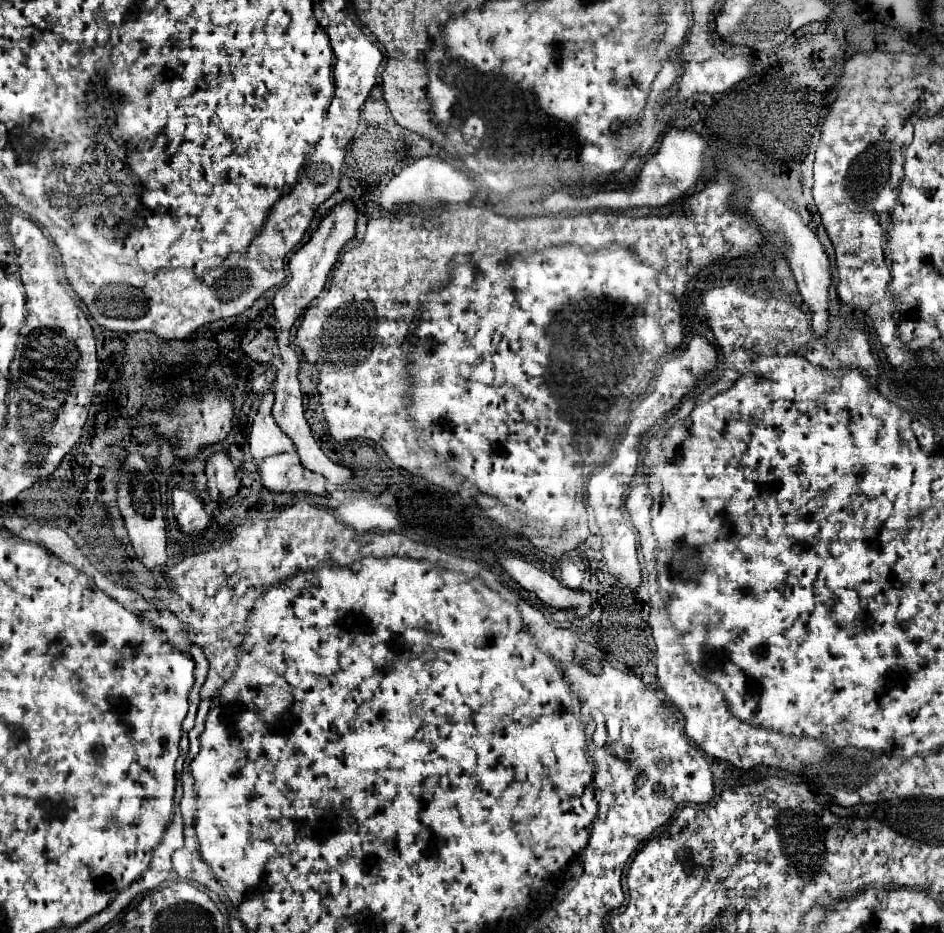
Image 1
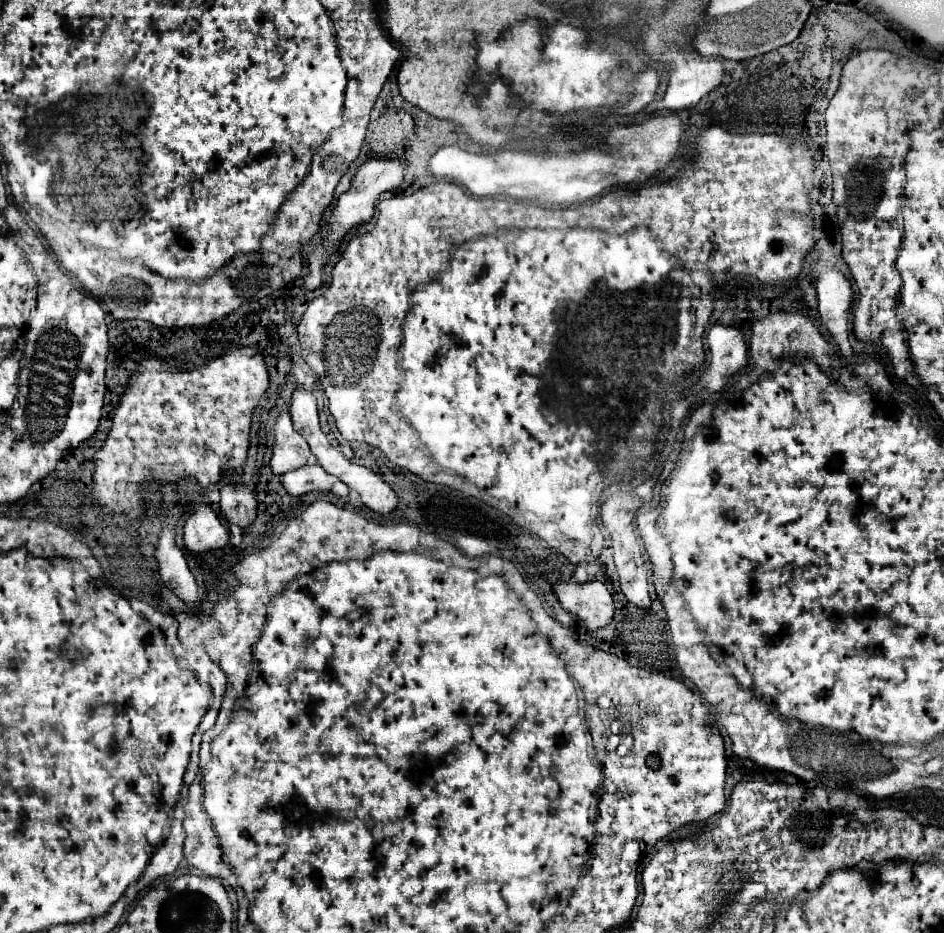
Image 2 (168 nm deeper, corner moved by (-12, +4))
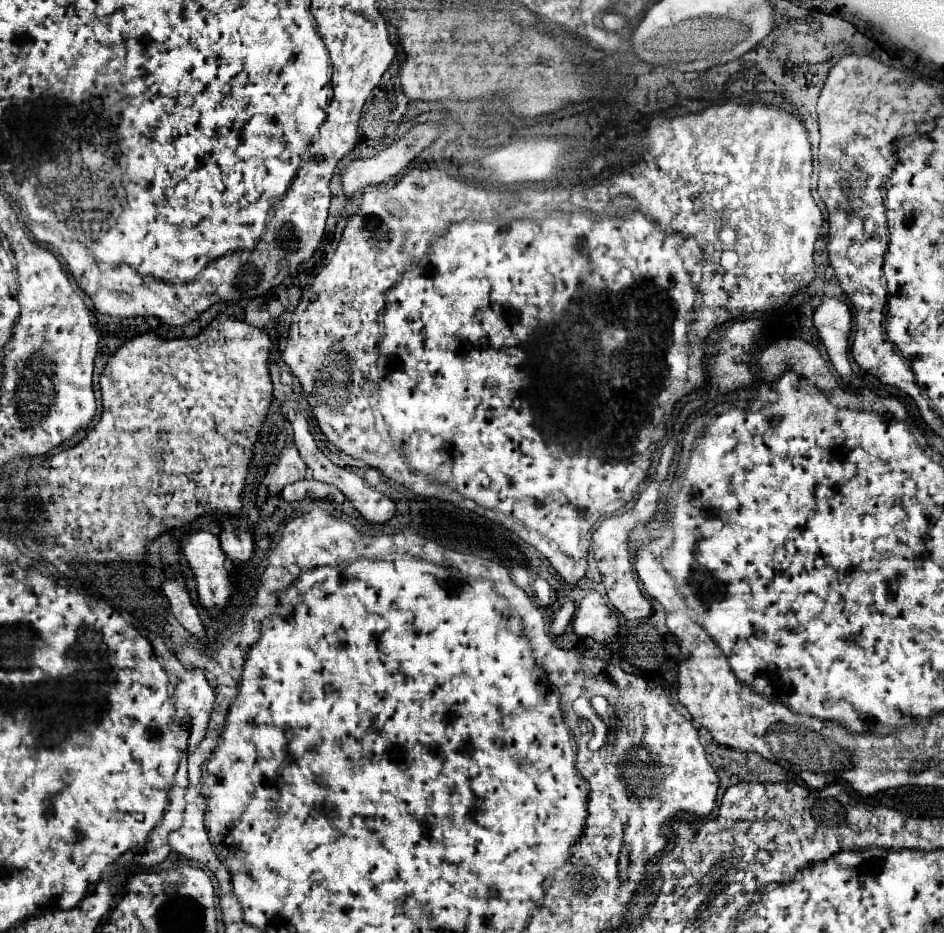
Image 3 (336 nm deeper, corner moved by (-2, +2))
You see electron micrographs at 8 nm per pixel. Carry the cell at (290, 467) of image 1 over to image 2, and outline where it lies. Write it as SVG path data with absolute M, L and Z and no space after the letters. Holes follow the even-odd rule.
M311 460L309 464L305 464L297 470L285 472L281 476L281 484L293 496L315 492L315 490L327 490L327 492L333 492L339 496L347 496L347 492L349 492L349 488L341 480L327 474L315 460Z

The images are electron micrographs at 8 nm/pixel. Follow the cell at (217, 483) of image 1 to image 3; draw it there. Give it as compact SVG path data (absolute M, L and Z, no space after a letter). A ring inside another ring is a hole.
M223 530L219 534L221 540L221 548L225 552L225 556L233 562L233 564L247 564L253 556L253 538L251 534L237 530L237 532L227 532Z

